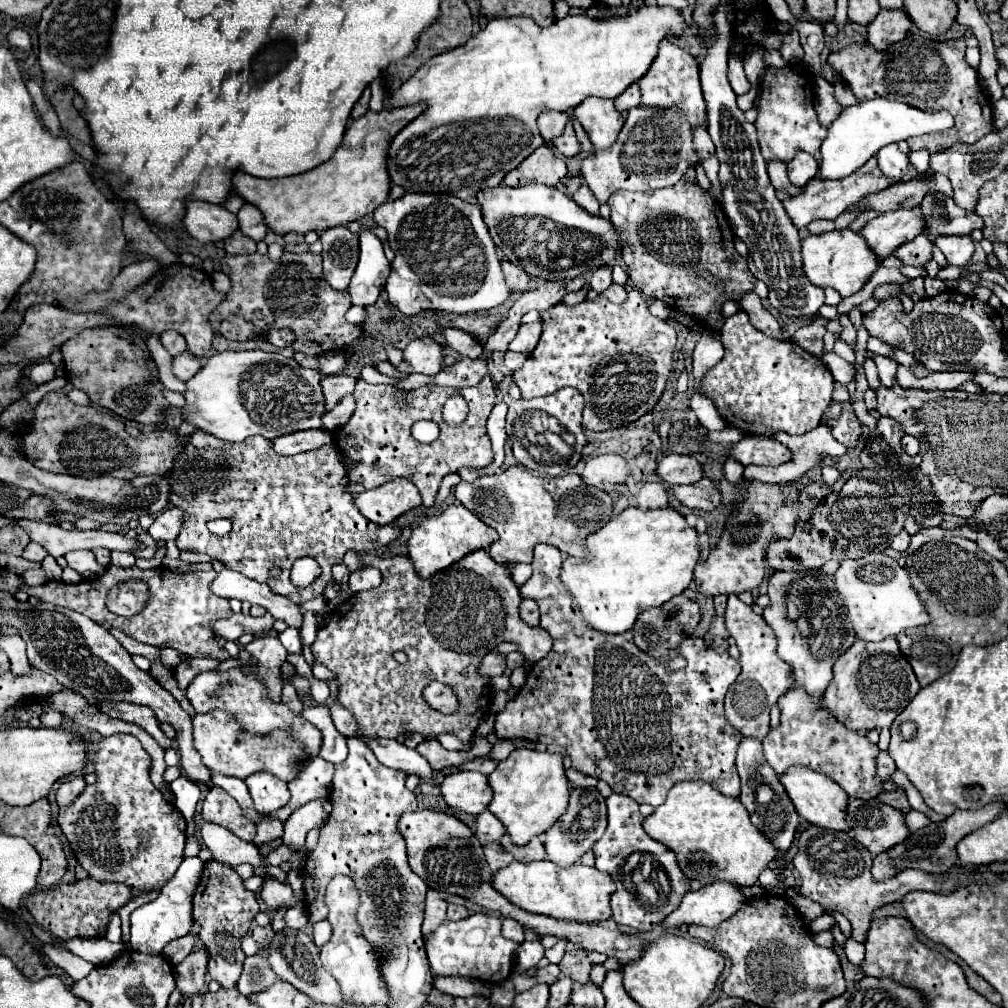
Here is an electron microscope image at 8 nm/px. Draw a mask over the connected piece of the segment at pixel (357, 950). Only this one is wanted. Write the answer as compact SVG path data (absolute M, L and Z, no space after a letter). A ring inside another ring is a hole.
M336 876L326 888L326 906L328 906L328 922L332 924L332 938L320 950L320 960L332 976L340 982L344 998L350 1004L388 1004L390 994L382 976L382 956L380 952L362 936L360 924L356 922L356 910L360 906L360 896L356 886L348 876Z

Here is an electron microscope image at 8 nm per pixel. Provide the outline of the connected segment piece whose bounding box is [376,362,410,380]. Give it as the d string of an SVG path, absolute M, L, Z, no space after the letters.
M380 362L380 364L376 366L376 370L378 370L380 374L384 374L384 376L392 377L395 379L403 380L410 376L410 374L398 371L392 366L392 364L390 364L390 362Z

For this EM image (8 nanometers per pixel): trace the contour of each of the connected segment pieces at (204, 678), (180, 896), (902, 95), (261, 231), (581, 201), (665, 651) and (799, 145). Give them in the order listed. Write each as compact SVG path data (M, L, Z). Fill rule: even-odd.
M240 666L232 668L228 672L210 670L210 672L198 674L192 680L192 684L186 688L186 698L190 700L194 710L198 710L200 714L216 710L216 708L236 714L236 718L240 718L244 728L248 728L248 732L254 732L254 734L268 734L276 728L292 730L292 738L300 740L304 744L304 750L310 758L318 756L318 752L320 752L320 744L322 744L320 730L314 724L310 724L306 718L292 714L284 702L270 702L266 696L264 684L258 678L244 674Z
M198 856L184 858L178 872L162 888L160 896L154 902L144 904L132 912L132 916L130 916L130 942L128 942L128 946L132 950L144 952L144 954L162 954L162 948L168 942L190 932L190 928L194 924L194 920L192 920L192 894L196 890L196 884L200 882L202 870L204 870L204 862Z
M908 36L906 40L892 44L892 48L884 50L884 52L876 52L870 44L852 44L840 52L834 52L828 56L828 64L842 76L842 80L848 82L848 86L852 88L852 92L856 94L856 98L860 102L864 100L872 100L872 98L888 98L888 100L900 100L906 102L910 106L916 106L920 110L926 112L936 112L936 110L948 110L956 124L948 130L948 132L932 132L932 134L924 134L924 136L916 136L906 140L910 150L922 150L926 148L928 152L936 152L938 148L950 148L956 142L964 142L964 144L974 144L978 142L982 136L986 136L988 132L994 130L992 124L992 102L986 96L978 72L966 62L964 58L966 52L966 44L962 40L950 40L950 42L936 42L936 40L926 40L922 36Z
M244 204L242 210L238 212L238 222L240 222L240 230L246 236L254 238L256 242L264 240L264 236L268 232L268 226L264 224L264 216L262 216L262 212L256 206Z
M586 184L572 196L572 200L574 200L580 208L584 208L588 214L598 216L598 208L600 208L600 204L598 204L598 200L592 196L592 190L590 190Z
M684 594L674 596L672 600L668 600L660 608L650 608L650 610L640 612L640 616L638 616L638 620L632 628L634 644L642 652L650 654L652 658L666 662L672 670L680 670L680 668L686 666L686 660L684 660L684 656L678 654L678 646L682 644L682 640L686 640L688 636L694 634L698 622L700 622L700 606L694 600L686 598Z
M786 64L784 68L768 68L756 102L758 120L754 122L762 156L790 162L798 150L812 154L820 162L820 146L826 138L826 128L818 122L814 110L814 76L804 64Z

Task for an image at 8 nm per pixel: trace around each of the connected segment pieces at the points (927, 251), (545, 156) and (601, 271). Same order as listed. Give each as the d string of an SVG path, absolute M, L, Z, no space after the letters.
M920 234L920 236L916 236L916 240L902 244L894 252L894 256L900 258L906 266L924 268L932 260L932 252L934 252L934 244L928 240L926 234Z
M550 146L536 148L524 164L508 172L504 178L506 186L526 186L526 184L546 184L546 186L556 186L562 182L566 176L566 164L564 160L556 158Z
M604 266L604 268L598 268L598 270L592 274L590 288L596 290L596 292L604 292L612 282L614 282L614 280L612 280L612 268L610 268L610 266Z

